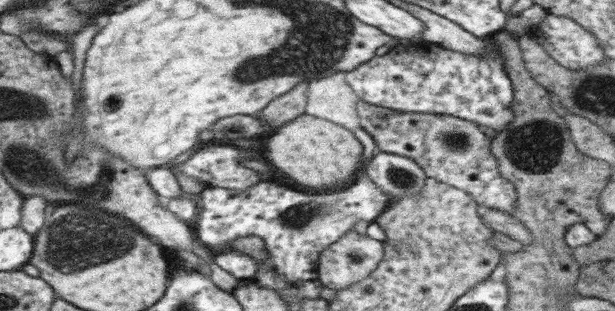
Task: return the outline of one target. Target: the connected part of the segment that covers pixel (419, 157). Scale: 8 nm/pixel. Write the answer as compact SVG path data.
M360 99L357 100L357 114L360 127L373 137L378 151L412 158L423 166L428 178L438 178L463 189L480 206L508 214L515 211L517 189L508 178L500 177L497 157L490 153L490 139L476 122L446 114L402 113Z

